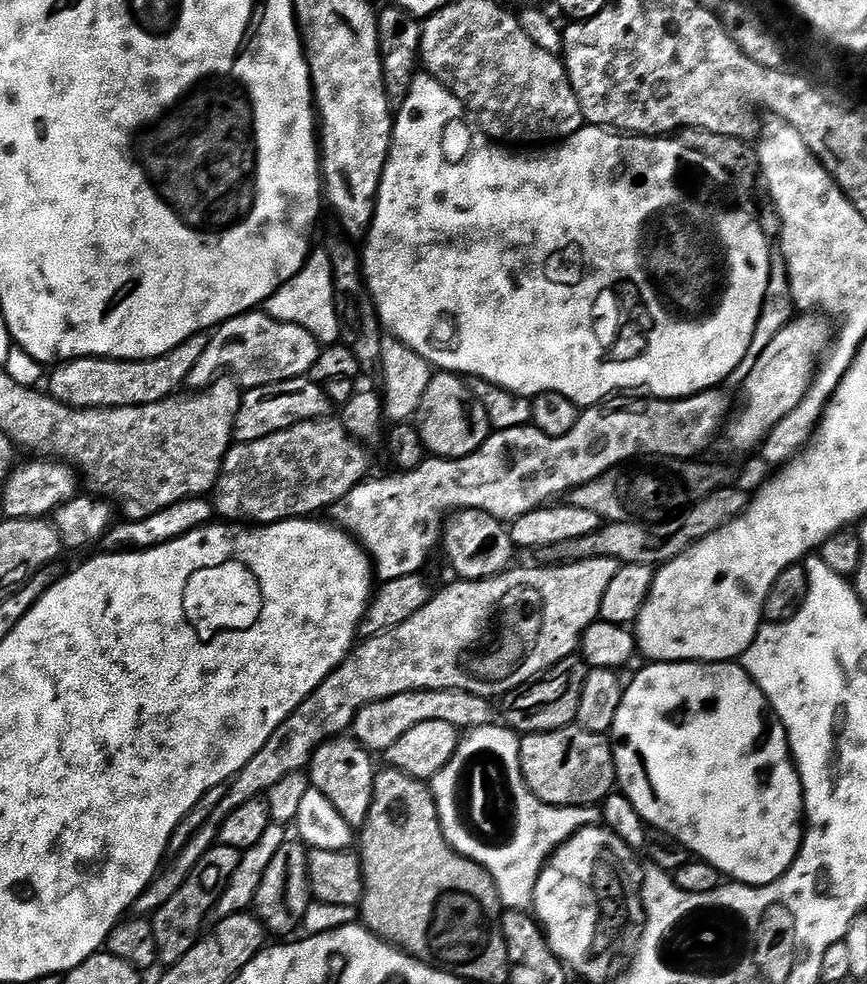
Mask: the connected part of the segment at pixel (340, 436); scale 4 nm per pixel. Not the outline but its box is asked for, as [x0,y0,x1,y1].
[214,418,369,526]

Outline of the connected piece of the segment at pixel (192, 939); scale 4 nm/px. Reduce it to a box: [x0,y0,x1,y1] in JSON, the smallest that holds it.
[150,843,241,966]

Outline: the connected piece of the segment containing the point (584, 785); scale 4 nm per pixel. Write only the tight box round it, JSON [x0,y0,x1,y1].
[520,726,617,808]

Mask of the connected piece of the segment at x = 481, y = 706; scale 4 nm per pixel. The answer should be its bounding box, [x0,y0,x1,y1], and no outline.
[354,690,493,754]

